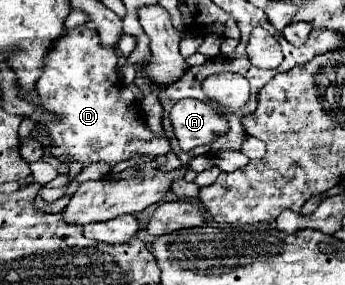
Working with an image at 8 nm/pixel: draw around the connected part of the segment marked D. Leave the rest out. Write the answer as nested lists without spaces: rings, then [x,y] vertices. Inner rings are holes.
[[[85,26],[67,30],[50,48],[44,58],[42,76],[36,82],[36,92],[40,94],[40,104],[60,116],[58,122],[40,126],[54,142],[52,154],[56,158],[74,158],[88,166],[92,162],[116,164],[132,154],[160,156],[170,150],[170,142],[164,136],[152,134],[146,120],[138,120],[138,106],[118,98],[122,84],[118,80],[116,62],[118,56],[114,48],[102,46],[97,32]]]

